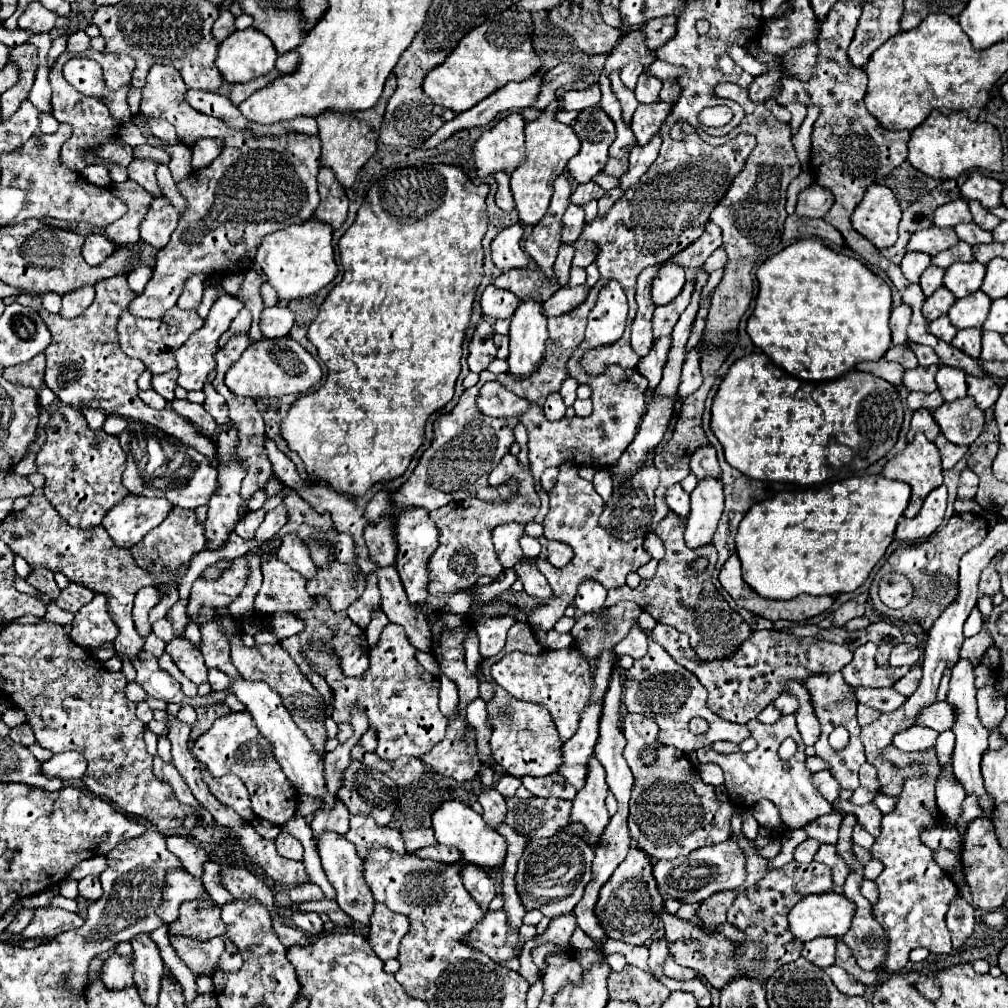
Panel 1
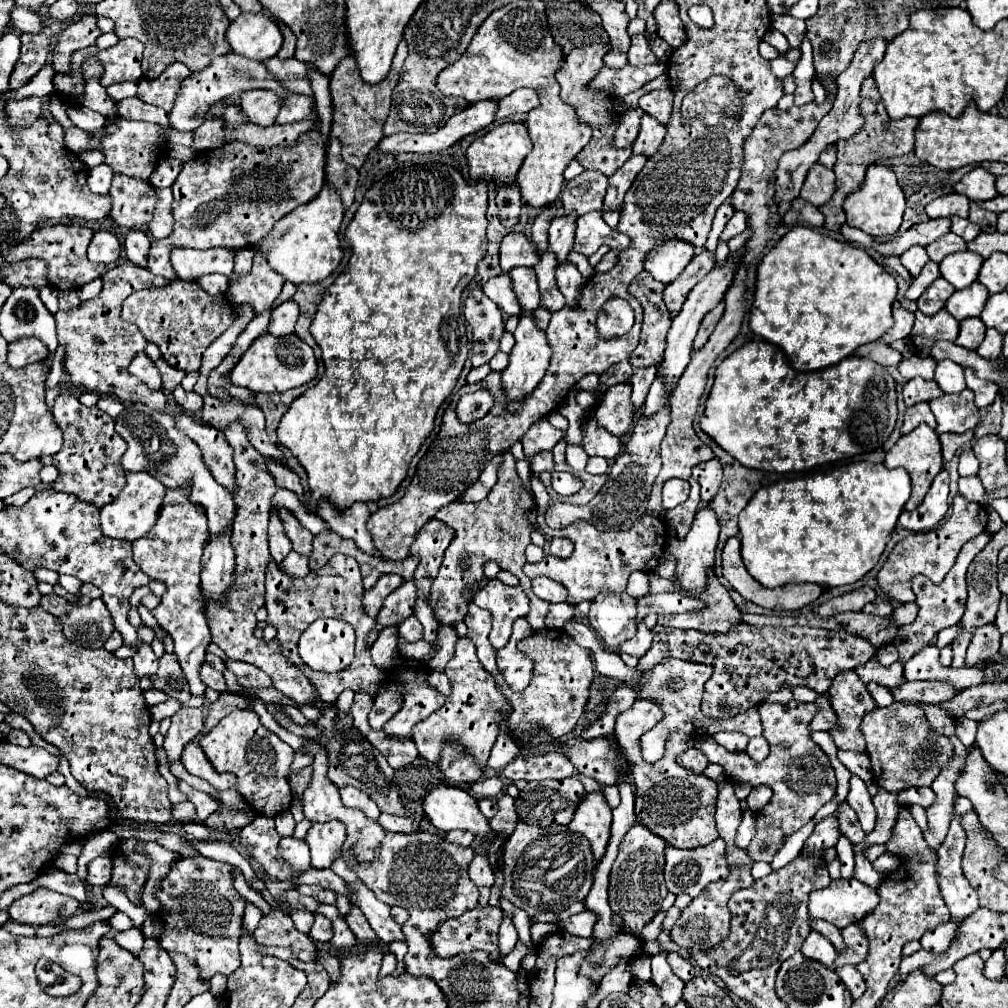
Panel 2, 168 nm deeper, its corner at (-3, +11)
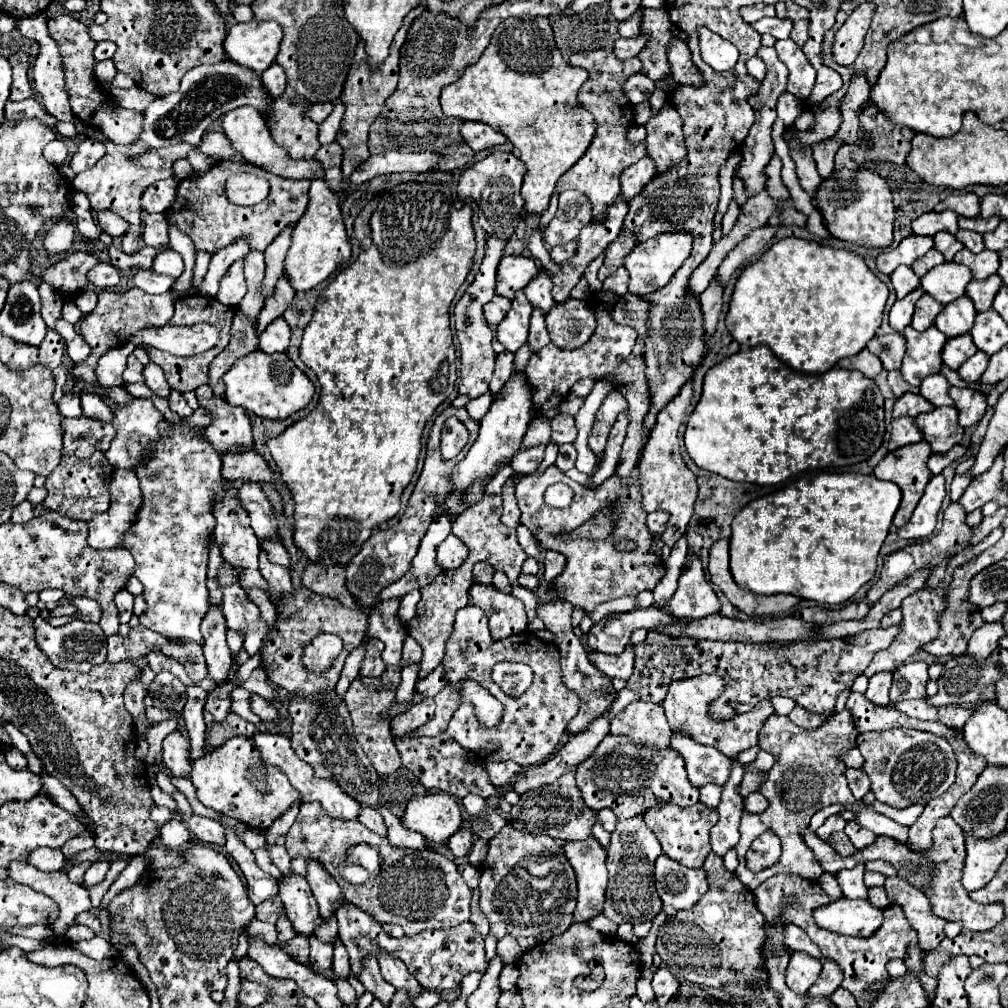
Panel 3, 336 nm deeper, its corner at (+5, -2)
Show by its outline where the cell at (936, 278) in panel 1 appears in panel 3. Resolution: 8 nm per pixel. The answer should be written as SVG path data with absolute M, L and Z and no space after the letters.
M919 286L917 290L913 290L909 296L905 296L903 300L897 300L889 312L889 326L897 332L903 332L905 326L911 324L911 316L913 316L913 308L915 308L915 302L921 298L923 294L923 288Z

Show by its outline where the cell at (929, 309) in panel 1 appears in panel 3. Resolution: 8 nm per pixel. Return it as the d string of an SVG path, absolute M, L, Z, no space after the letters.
M923 294L923 296L917 300L917 304L915 304L915 314L913 314L911 326L913 326L915 330L919 330L919 332L927 330L927 328L933 324L935 316L941 312L941 308L943 308L943 306L941 306L937 300L933 300L929 294Z

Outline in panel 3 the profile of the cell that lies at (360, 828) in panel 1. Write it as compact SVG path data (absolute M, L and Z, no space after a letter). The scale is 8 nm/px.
M257 732L253 736L253 742L259 748L259 752L263 756L263 762L271 764L273 768L283 770L285 776L289 778L289 782L293 784L293 788L301 792L301 796L303 796L305 802L321 802L323 808L327 810L327 814L333 816L333 818L343 818L343 820L355 820L357 818L359 804L355 800L351 800L351 796L347 796L347 792L343 792L343 788L339 788L333 780L319 780L319 778L315 778L313 768L295 754L295 750L291 748L287 736L269 734L269 732Z

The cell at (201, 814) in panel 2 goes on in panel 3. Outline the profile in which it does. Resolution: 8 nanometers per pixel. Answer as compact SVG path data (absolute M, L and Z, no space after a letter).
M193 816L191 820L183 820L183 824L201 842L209 842L209 844L215 844L215 846L223 846L225 844L225 828L215 820Z

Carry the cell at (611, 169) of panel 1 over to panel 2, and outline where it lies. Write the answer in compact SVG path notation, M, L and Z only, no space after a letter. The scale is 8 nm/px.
M627 109L617 125L617 131L613 135L613 147L623 149L623 147L631 147L637 139L637 131L639 131L639 121L641 121L643 111L641 109Z

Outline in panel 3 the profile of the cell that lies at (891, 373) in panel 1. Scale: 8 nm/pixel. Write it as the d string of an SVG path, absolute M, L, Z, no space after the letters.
M867 348L861 350L857 356L851 356L851 358L845 358L841 362L837 362L837 366L841 366L841 368L855 368L855 370L863 372L867 378L875 378L883 370L879 358L873 356Z

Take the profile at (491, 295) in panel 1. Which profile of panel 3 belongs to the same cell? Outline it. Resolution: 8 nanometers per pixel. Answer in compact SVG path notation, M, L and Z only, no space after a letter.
M495 296L489 304L485 304L483 316L485 316L487 324L489 324L491 328L495 328L495 326L507 316L509 308L511 308L511 300L507 300L507 298L503 298L503 296Z

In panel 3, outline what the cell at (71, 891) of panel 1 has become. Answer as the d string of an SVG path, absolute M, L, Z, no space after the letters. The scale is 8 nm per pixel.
M81 862L81 864L75 864L67 874L69 874L69 880L75 882L75 884L83 884L83 874L85 870L91 866L91 862Z

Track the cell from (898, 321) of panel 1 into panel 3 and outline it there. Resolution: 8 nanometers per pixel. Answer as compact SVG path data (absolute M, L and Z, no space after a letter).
M901 332L875 336L867 342L867 350L871 350L887 370L897 370L901 368L901 360L905 354L905 338Z

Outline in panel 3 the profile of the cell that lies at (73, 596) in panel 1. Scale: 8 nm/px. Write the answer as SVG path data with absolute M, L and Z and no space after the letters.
M73 598L71 600L77 608L77 618L83 622L99 622L101 618L101 608L95 600L91 598Z

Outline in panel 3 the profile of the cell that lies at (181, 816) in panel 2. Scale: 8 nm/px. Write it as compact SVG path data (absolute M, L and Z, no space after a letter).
M151 806L151 820L157 826L163 826L165 822L169 822L173 818L173 812L167 808L159 808L159 806Z

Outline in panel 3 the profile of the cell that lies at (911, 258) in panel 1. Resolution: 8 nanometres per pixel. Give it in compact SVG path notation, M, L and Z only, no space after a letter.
M909 266L895 268L895 272L889 278L891 278L893 290L897 294L897 300L905 298L909 292L913 292L915 288L919 288L919 278L913 274L913 270Z

